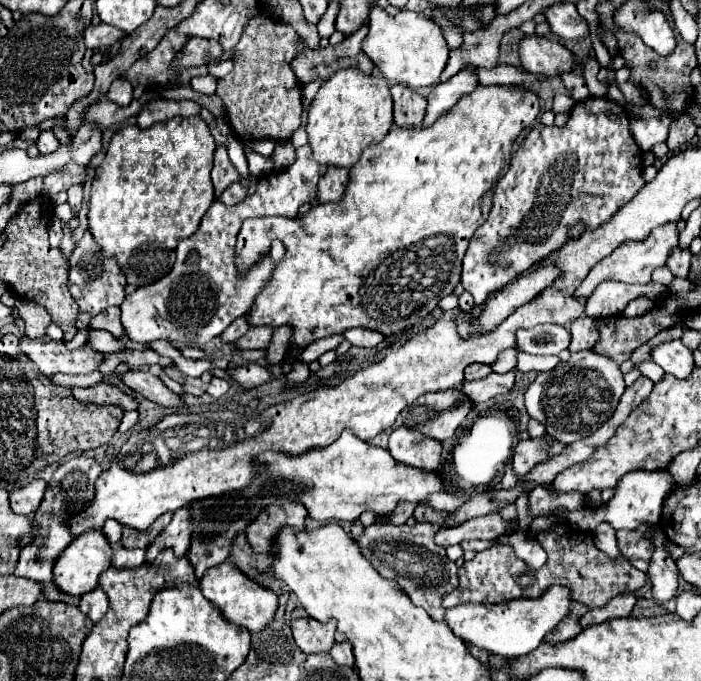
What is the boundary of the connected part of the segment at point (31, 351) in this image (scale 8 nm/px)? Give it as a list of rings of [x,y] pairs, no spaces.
[[[47,336],[43,338],[21,338],[21,352],[33,360],[41,374],[91,374],[103,362],[103,354],[95,352],[89,344],[77,350],[69,350],[65,342],[55,342]]]

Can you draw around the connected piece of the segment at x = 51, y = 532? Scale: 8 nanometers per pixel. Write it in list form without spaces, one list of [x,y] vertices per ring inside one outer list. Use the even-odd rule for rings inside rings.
[[[75,456],[55,470],[55,474],[47,486],[45,498],[43,498],[39,510],[35,512],[35,520],[39,524],[37,538],[33,544],[29,544],[21,550],[19,562],[15,568],[15,576],[29,578],[35,582],[51,582],[53,580],[55,558],[69,546],[71,540],[75,540],[73,534],[69,534],[67,520],[71,514],[81,510],[95,496],[95,480],[99,478],[101,472],[103,470],[95,462],[95,458],[87,458],[87,456]]]

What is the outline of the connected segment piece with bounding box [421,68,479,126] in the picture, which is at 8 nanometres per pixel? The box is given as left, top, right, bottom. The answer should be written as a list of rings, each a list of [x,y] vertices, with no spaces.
[[[463,68],[459,70],[451,80],[447,82],[439,82],[437,86],[433,86],[431,94],[427,96],[427,114],[421,126],[429,126],[433,124],[445,110],[449,110],[459,98],[463,98],[465,94],[471,94],[479,84],[479,78],[473,70]]]

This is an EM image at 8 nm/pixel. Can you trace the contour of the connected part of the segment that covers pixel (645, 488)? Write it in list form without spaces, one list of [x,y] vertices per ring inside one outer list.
[[[653,470],[653,472],[629,472],[621,482],[615,486],[615,496],[605,502],[603,508],[585,508],[579,512],[569,512],[567,520],[585,532],[593,532],[595,526],[607,522],[613,530],[637,530],[641,524],[657,524],[661,518],[661,504],[673,488],[673,476],[667,470]]]

